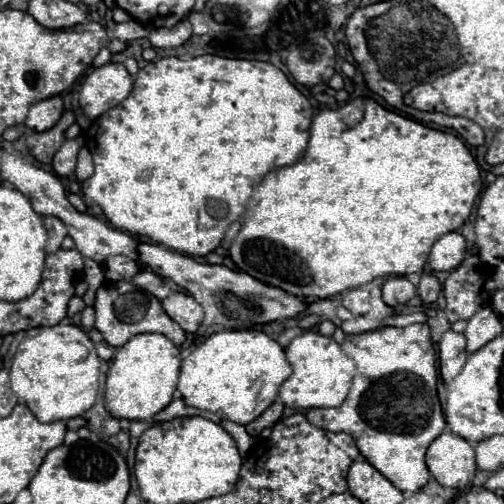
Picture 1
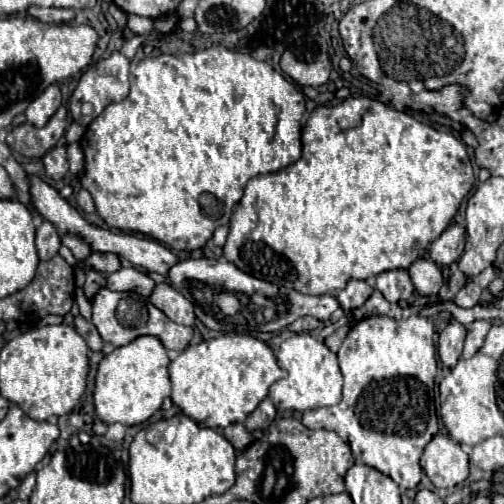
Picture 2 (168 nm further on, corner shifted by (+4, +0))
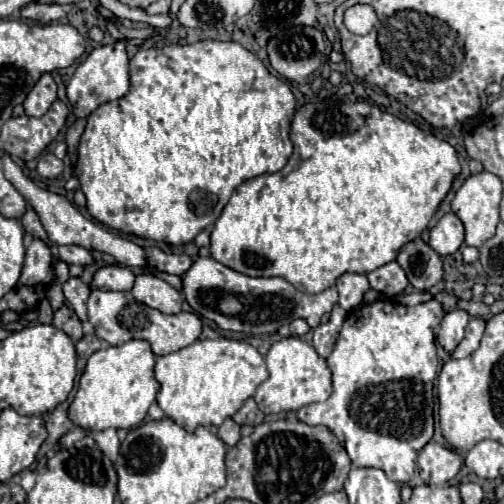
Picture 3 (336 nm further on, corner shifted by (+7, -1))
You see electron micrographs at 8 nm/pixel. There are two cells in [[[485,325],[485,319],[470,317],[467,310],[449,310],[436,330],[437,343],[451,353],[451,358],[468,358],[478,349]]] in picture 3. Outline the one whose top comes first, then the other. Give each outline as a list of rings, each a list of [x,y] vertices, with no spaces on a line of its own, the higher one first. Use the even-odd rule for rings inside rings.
[[[464,309],[449,310],[449,312],[445,313],[436,330],[438,345],[448,353],[452,353],[464,338],[469,319],[471,317]]]
[[[471,317],[466,326],[462,341],[454,348],[451,358],[463,359],[471,356],[478,349],[485,331],[486,320],[479,317]]]

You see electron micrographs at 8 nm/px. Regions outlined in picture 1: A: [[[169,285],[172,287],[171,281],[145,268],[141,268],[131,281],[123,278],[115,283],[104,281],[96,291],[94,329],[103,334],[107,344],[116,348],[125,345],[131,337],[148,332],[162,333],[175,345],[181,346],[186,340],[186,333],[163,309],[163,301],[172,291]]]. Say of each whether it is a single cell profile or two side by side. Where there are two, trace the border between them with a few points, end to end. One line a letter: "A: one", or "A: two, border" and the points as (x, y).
A: two, border (133, 280), (139, 287), (151, 292), (162, 302)

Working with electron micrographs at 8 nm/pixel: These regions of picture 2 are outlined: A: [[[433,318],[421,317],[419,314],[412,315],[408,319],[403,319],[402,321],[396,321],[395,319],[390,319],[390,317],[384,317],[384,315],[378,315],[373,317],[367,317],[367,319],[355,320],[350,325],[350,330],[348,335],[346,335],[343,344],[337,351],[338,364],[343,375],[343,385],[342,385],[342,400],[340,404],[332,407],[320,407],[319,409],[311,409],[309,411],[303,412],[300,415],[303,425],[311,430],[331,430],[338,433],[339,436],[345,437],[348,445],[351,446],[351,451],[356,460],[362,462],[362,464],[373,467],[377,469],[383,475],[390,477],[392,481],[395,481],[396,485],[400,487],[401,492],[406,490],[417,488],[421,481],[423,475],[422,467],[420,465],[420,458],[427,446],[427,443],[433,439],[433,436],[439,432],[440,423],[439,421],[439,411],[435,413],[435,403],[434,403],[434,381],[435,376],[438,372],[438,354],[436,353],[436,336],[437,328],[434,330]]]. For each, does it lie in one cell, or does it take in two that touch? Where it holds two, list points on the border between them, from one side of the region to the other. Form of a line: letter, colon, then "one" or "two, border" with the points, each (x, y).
A: one

